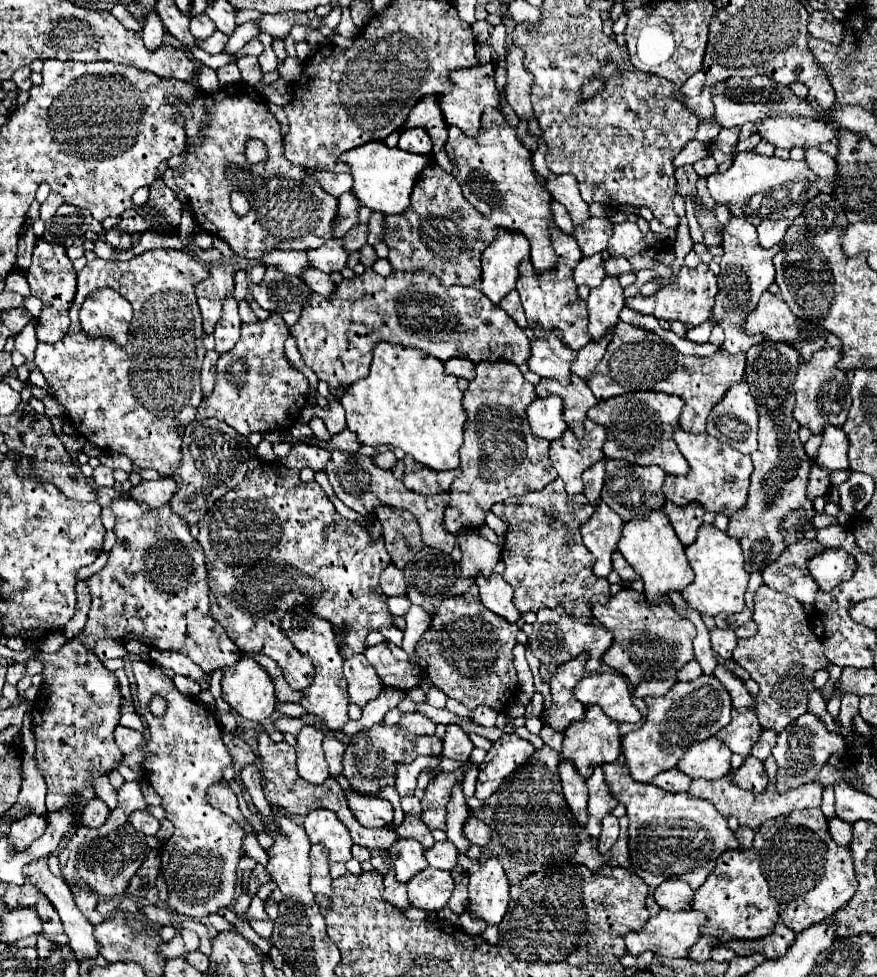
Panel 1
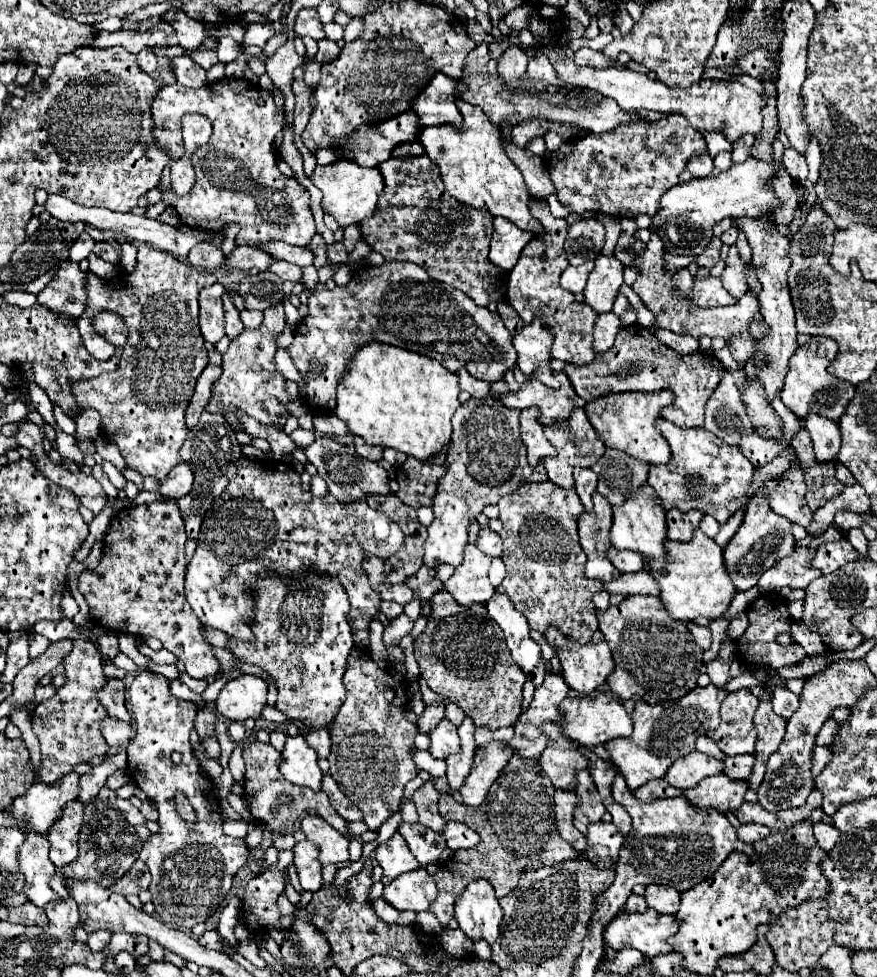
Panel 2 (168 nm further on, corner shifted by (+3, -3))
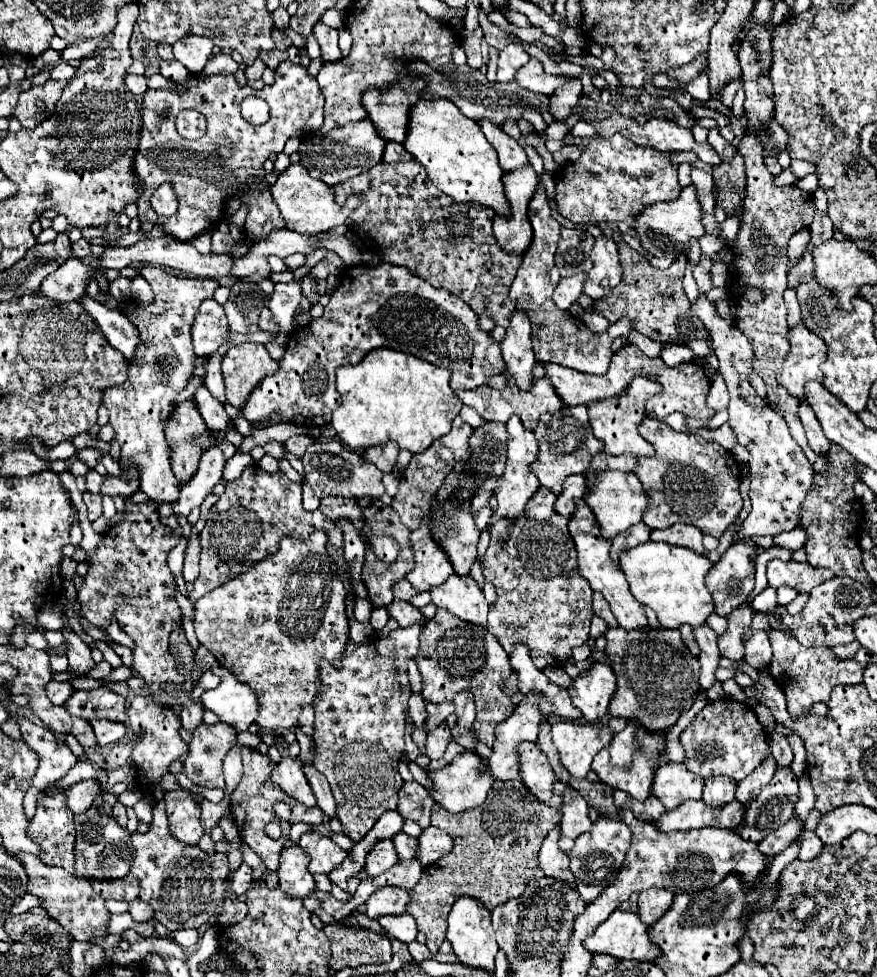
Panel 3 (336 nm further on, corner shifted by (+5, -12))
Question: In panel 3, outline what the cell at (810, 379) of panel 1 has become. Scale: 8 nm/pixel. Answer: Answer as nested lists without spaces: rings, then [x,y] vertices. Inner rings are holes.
[[[803,322],[789,328],[789,356],[777,374],[777,382],[789,390],[791,396],[803,396],[803,384],[809,380],[821,380],[819,364],[827,356],[825,342],[809,332]]]

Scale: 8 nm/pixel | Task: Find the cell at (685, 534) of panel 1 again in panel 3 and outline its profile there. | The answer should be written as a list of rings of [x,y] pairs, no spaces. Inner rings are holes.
[[[673,524],[669,528],[651,532],[651,540],[655,540],[655,542],[669,542],[675,546],[685,546],[697,554],[705,552],[701,538],[703,538],[701,530],[697,526],[691,526],[691,524]]]

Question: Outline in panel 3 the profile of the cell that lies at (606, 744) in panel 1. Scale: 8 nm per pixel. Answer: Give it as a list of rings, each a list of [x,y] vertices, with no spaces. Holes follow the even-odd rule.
[[[521,742],[517,746],[517,752],[519,752],[521,782],[545,806],[559,808],[561,806],[561,796],[555,796],[551,792],[553,782],[557,782],[557,776],[555,776],[555,772],[549,766],[547,756],[533,742]]]

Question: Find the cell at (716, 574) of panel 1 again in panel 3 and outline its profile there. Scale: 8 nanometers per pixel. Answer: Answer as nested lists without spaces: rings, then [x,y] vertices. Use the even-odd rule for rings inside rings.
[[[649,540],[637,548],[631,548],[629,552],[621,552],[619,568],[629,582],[633,598],[639,600],[639,604],[655,610],[663,628],[679,628],[683,624],[695,628],[713,614],[713,598],[703,582],[711,562],[689,548]]]

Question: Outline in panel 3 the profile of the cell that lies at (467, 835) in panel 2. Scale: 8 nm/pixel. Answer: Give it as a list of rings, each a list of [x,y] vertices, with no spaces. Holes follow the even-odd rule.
[[[435,826],[423,828],[419,836],[419,846],[417,846],[417,862],[423,866],[435,864],[441,856],[449,854],[453,848],[453,840],[445,830],[439,830]]]

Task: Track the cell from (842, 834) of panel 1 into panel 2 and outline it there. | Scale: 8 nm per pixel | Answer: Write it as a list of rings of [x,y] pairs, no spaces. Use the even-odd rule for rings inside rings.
[[[815,823],[813,833],[817,839],[817,845],[825,851],[831,851],[831,847],[835,847],[839,839],[839,831],[835,831],[835,827],[831,827],[829,823]]]

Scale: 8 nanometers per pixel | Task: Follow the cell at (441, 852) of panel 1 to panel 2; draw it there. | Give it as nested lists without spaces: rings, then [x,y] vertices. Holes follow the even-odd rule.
[[[401,823],[399,833],[405,837],[411,853],[419,861],[421,867],[427,867],[435,861],[439,861],[443,849],[447,847],[443,843],[443,835],[435,833],[421,823]]]

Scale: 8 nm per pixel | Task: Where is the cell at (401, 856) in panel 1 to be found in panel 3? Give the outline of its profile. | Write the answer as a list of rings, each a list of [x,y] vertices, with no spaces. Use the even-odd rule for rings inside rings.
[[[381,840],[367,854],[363,870],[367,872],[369,878],[375,878],[375,876],[383,874],[385,870],[389,870],[391,866],[395,866],[397,862],[399,862],[399,858],[397,858],[397,852],[393,848],[393,842],[391,840]]]

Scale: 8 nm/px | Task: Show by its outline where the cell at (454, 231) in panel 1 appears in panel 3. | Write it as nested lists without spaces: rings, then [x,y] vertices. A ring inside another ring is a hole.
[[[417,160],[397,164],[381,162],[353,180],[335,184],[333,192],[337,192],[337,204],[343,204],[343,196],[363,196],[347,224],[347,228],[359,236],[363,248],[375,252],[375,256],[383,262],[405,266],[411,274],[425,278],[433,288],[449,290],[453,296],[459,296],[463,302],[473,306],[479,316],[487,314],[495,324],[503,328],[509,326],[509,316],[515,310],[515,302],[509,298],[509,282],[513,282],[523,256],[509,256],[509,252],[501,252],[501,246],[497,246],[497,238],[493,236],[495,212],[491,208],[481,204],[457,204],[455,200],[449,200],[449,196],[445,196],[439,188],[433,188],[433,182]]]

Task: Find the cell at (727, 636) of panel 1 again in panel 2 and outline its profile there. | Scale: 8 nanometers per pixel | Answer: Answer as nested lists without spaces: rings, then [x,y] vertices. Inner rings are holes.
[[[689,623],[687,627],[689,627],[695,643],[697,643],[701,649],[709,649],[709,647],[711,647],[711,631],[709,631],[709,627],[697,627],[697,625],[693,625],[693,623]]]

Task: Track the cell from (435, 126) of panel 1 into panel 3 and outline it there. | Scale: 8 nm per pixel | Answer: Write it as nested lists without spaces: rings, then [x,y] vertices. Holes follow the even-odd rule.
[[[359,120],[353,124],[345,124],[345,128],[337,128],[327,134],[317,132],[307,140],[303,140],[299,146],[299,154],[301,154],[299,162],[301,166],[309,168],[311,176],[333,186],[333,184],[339,184],[341,180],[367,172],[369,168],[379,164],[383,156],[383,148],[385,148],[385,140],[379,138],[379,134],[375,132],[375,126],[369,120]]]

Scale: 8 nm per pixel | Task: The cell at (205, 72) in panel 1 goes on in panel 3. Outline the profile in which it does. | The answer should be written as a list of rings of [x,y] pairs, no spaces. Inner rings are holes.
[[[161,60],[161,76],[169,78],[169,80],[175,80],[175,82],[183,82],[183,80],[187,80],[189,70],[183,64],[179,64],[177,60],[173,60],[173,62]]]

